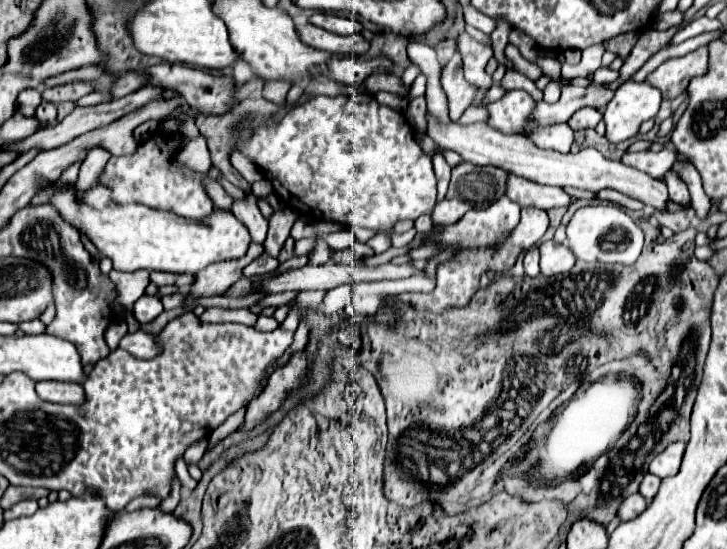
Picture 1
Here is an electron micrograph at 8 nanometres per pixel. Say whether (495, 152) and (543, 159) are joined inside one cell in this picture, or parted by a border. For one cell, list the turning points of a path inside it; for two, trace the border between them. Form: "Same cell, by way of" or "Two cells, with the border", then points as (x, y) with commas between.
Same cell, by way of (519, 155)

